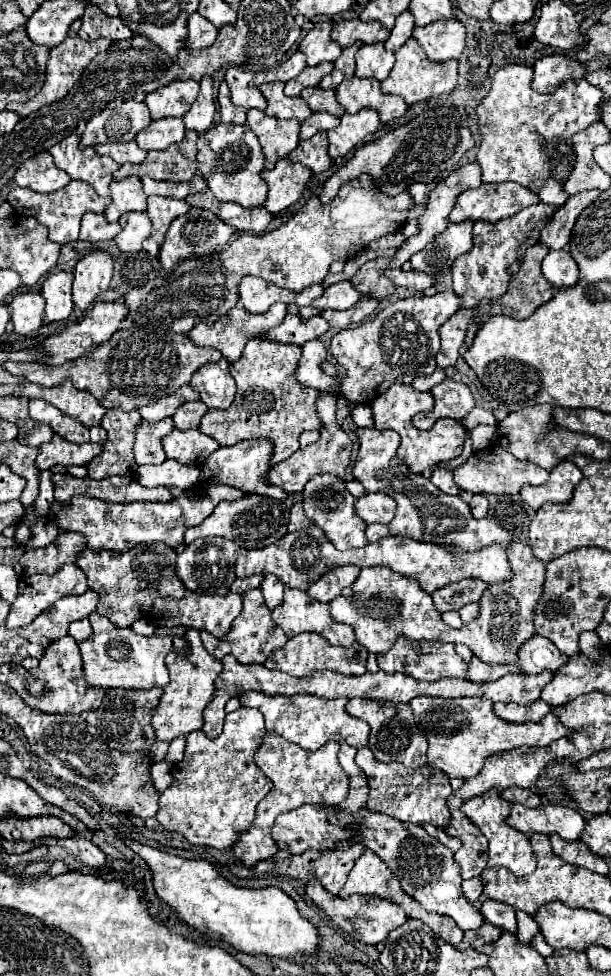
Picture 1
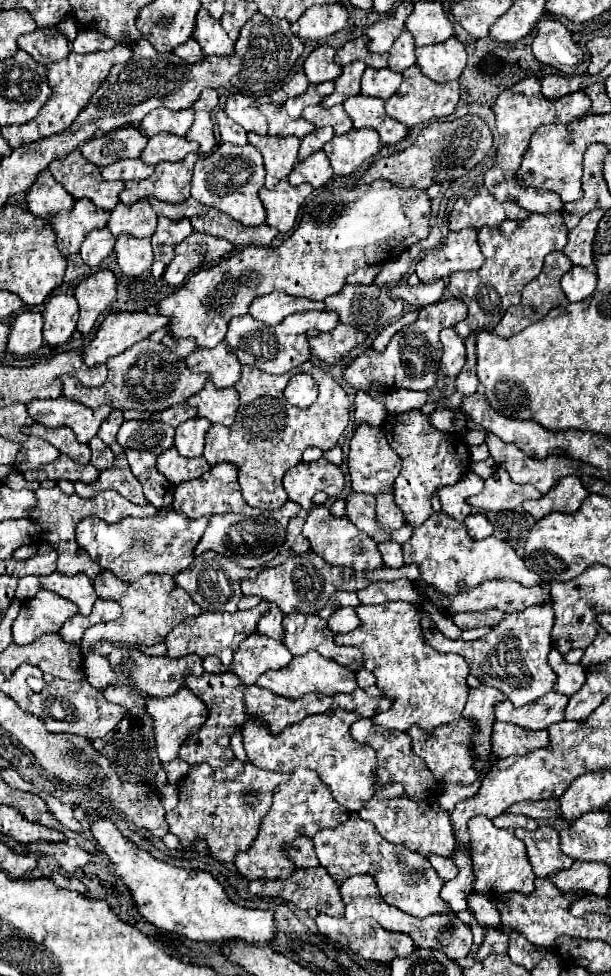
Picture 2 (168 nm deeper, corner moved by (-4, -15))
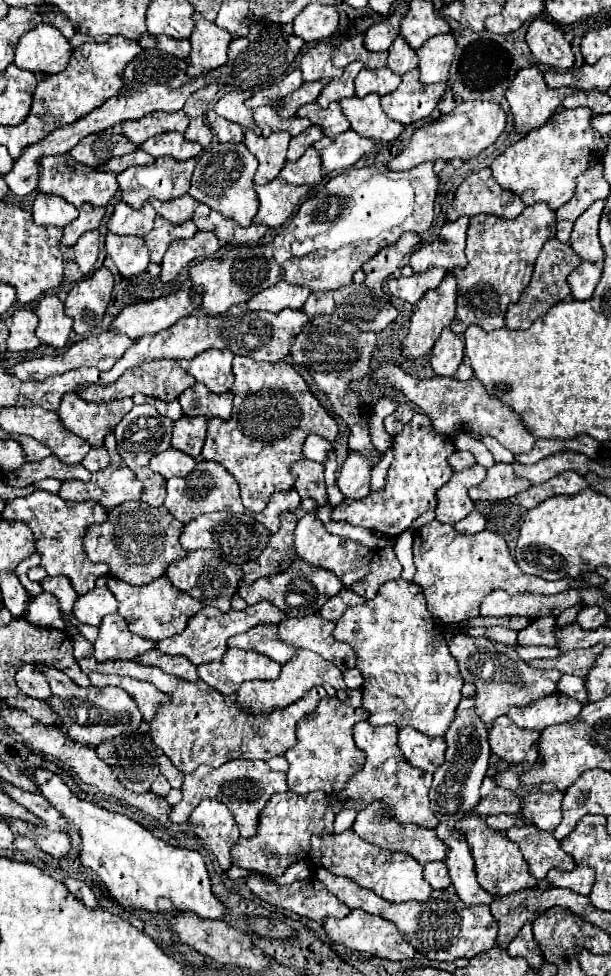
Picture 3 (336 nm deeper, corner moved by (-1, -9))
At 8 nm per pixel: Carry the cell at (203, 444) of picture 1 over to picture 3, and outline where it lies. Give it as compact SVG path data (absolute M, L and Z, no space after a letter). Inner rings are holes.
M168 448L160 454L156 454L152 460L150 460L150 468L158 474L162 474L164 478L172 478L172 476L178 476L178 478L184 478L188 476L194 468L196 468L196 458L176 450L176 448Z

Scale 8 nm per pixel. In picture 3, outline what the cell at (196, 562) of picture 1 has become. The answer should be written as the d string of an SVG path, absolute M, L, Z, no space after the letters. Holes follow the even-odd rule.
M192 550L192 552L186 554L186 558L172 562L168 566L168 570L166 570L166 576L170 578L170 582L178 590L194 596L204 606L214 606L214 608L226 612L230 608L232 596L238 590L240 580L244 578L244 572L242 572L240 566L224 562L222 558L218 558L216 554L212 554L212 550Z

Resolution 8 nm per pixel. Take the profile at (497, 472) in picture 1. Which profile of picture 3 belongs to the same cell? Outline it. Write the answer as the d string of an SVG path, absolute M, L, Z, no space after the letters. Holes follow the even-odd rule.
M494 464L484 482L470 488L468 494L474 502L478 500L504 500L504 498L510 498L522 490L528 490L532 484L524 478L516 478L514 472L512 472L512 466L510 464Z

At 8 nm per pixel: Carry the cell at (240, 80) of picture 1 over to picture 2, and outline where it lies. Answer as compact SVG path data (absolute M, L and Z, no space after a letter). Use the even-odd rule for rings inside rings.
M232 93L225 102L225 114L243 126L247 132L257 132L259 136L267 134L267 120L259 112L259 102L242 93Z

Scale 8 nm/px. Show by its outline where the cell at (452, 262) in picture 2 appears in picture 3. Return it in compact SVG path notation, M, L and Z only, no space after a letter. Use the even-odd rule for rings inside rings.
M462 216L454 222L446 222L440 230L440 236L432 242L416 250L410 258L410 266L416 274L422 274L424 270L430 270L432 266L454 270L468 266L464 246L466 246L466 230L468 230L468 218Z

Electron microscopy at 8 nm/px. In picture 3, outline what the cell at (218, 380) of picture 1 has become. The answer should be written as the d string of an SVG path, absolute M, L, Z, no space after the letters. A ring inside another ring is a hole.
M200 382L184 390L184 394L180 394L178 400L186 416L206 416L206 418L218 416L228 420L232 414L232 392L214 394Z

